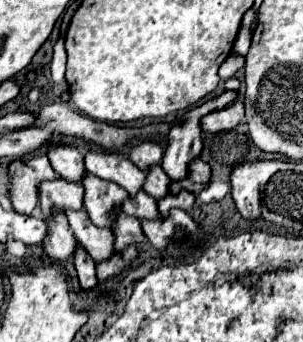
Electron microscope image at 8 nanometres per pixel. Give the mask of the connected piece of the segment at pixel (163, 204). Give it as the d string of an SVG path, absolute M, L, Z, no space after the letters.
M181 191L179 195L167 195L165 199L159 199L159 211L163 217L169 217L171 209L185 209L191 211L195 207L195 195L189 191Z

